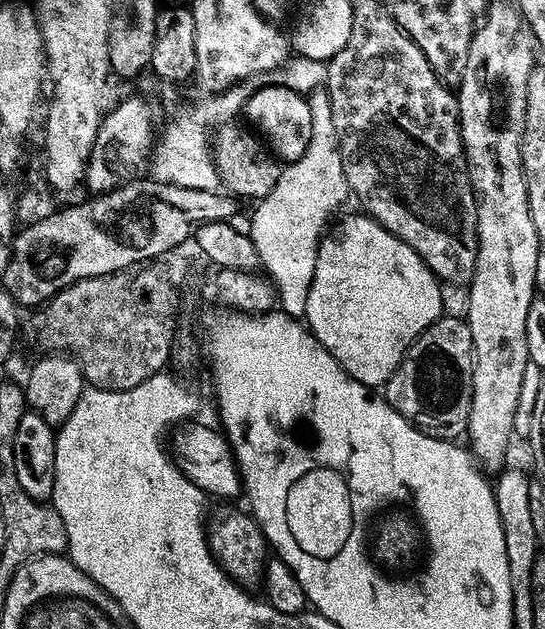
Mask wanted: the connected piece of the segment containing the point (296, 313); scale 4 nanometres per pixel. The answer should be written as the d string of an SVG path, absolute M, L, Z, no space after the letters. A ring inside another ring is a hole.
M331 129L331 145L319 145L323 153L319 153L319 149L307 149L301 159L286 164L280 170L277 186L260 198L262 200L251 213L252 230L249 239L257 251L260 266L276 288L280 312L295 320L304 318L307 313L309 287L312 286L317 251L326 230L325 225L332 213L351 195L348 176L345 175L344 159L335 157L335 139L338 136L338 129Z

